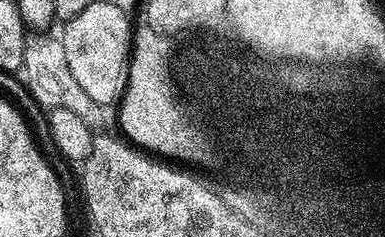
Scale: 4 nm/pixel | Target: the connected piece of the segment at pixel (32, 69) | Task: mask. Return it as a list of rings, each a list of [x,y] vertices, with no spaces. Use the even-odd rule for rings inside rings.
[[[48,32],[29,33],[24,40],[20,70],[24,74],[24,86],[28,89],[29,96],[38,105],[44,106],[45,111],[70,108],[70,112],[82,116],[88,126],[100,132],[111,131],[117,125],[117,107],[98,104],[91,96],[86,96],[86,91],[78,85],[78,80],[74,80],[74,75],[70,73],[70,64],[66,64],[66,48],[62,48],[59,37],[51,38]]]

